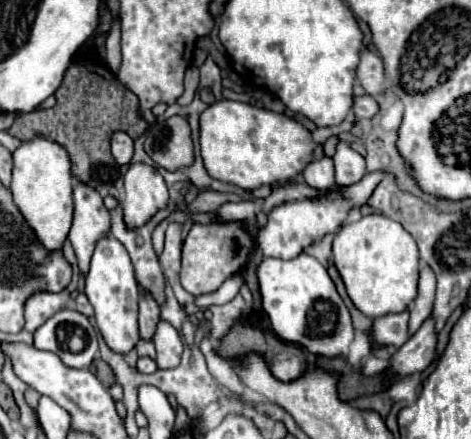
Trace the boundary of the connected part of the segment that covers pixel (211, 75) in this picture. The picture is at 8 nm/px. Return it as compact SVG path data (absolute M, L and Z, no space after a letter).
M207 57L207 61L201 65L201 87L211 87L213 93L217 95L217 99L223 99L223 87L221 87L221 69L213 63L211 57Z

